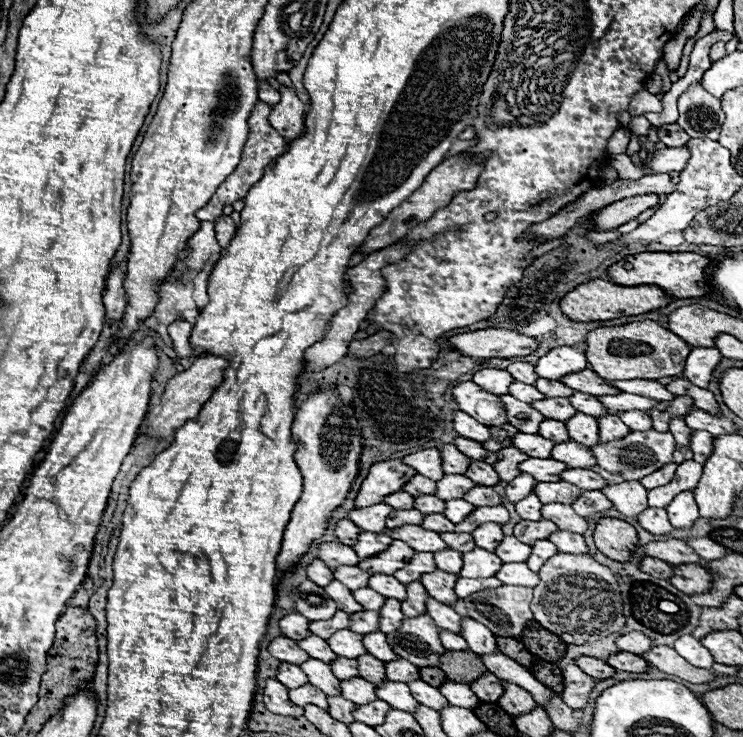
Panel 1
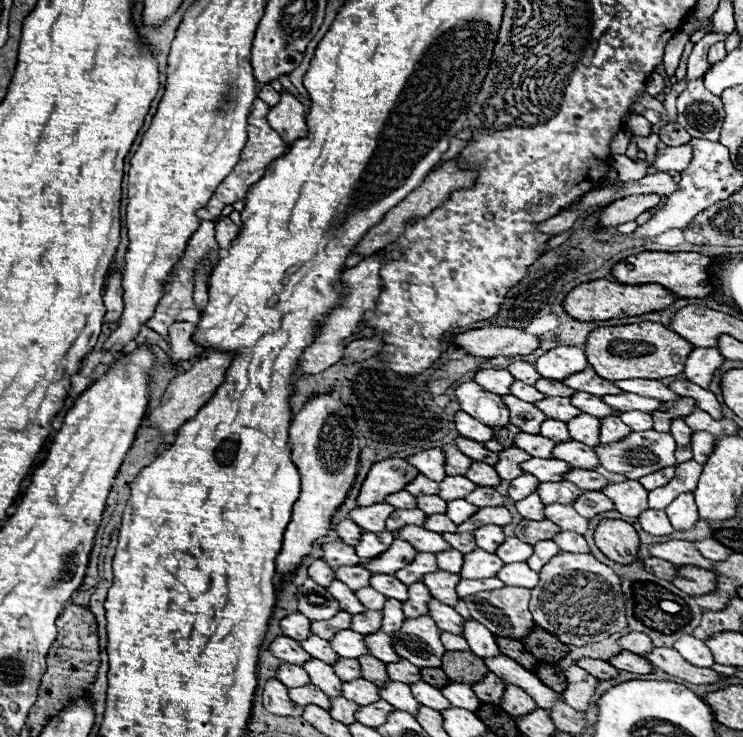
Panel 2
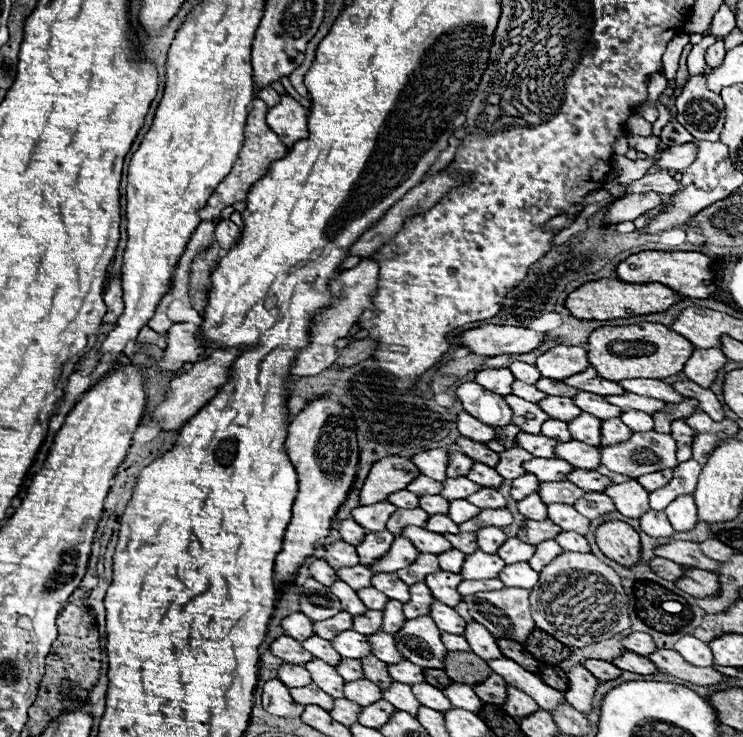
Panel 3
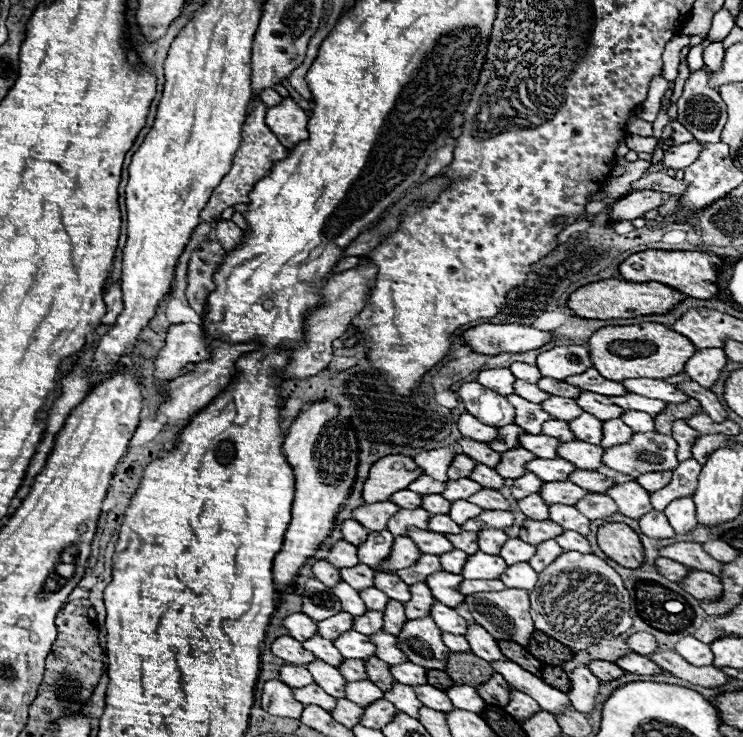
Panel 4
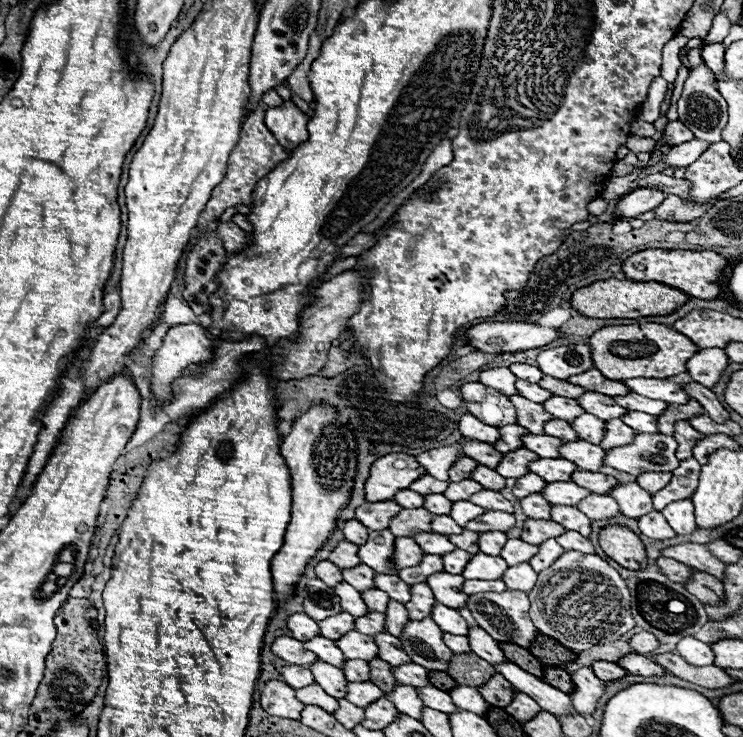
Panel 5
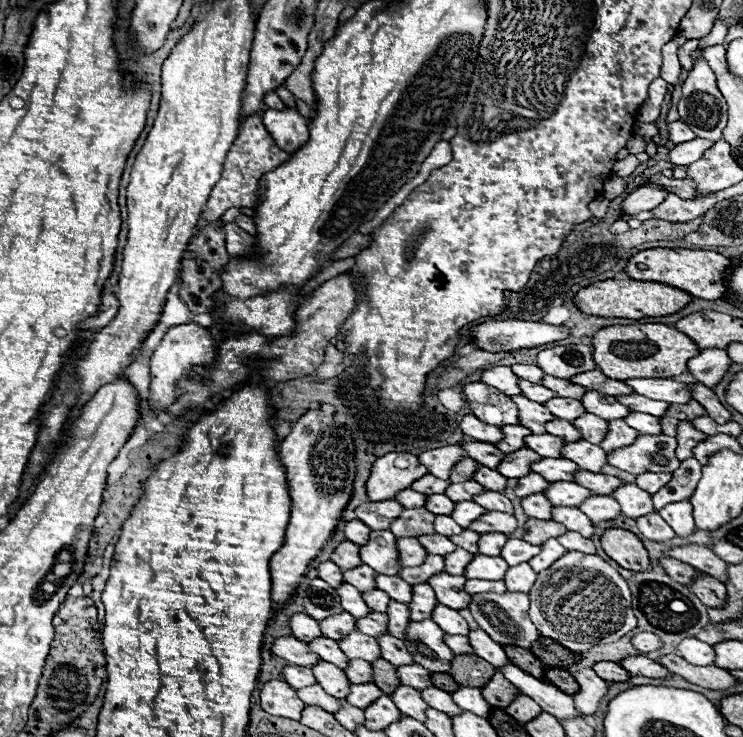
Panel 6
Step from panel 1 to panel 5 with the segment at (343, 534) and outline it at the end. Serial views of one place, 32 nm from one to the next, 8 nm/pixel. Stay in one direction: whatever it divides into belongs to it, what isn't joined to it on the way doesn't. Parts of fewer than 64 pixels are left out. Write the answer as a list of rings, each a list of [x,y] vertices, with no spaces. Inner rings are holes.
[[[356,520],[344,522],[342,532],[344,532],[344,538],[346,538],[348,542],[358,544],[358,546],[368,540],[368,528],[366,528],[366,526],[360,526],[360,522],[356,522]]]

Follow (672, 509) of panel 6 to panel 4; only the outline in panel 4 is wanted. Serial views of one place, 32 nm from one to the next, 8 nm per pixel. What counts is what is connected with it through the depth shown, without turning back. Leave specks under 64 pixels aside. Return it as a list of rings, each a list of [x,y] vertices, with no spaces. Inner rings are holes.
[[[686,496],[686,498],[678,498],[674,502],[670,502],[670,506],[664,510],[668,522],[672,524],[672,528],[678,532],[678,534],[686,534],[686,532],[692,532],[696,528],[696,506],[694,506],[694,500],[692,496]]]

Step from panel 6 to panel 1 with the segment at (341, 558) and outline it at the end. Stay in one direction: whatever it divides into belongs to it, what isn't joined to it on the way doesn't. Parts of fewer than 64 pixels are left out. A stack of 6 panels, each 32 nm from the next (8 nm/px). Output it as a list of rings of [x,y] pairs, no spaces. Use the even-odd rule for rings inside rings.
[[[324,542],[318,546],[318,558],[328,566],[328,568],[336,568],[336,566],[356,566],[356,562],[360,562],[360,558],[356,556],[356,552],[340,542]]]

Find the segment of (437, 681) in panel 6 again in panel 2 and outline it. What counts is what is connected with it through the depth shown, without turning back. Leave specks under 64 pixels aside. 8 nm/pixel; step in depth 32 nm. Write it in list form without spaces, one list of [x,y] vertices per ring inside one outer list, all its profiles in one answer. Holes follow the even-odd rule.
[[[422,668],[422,680],[428,682],[430,686],[436,686],[436,688],[442,688],[444,684],[448,684],[448,678],[446,674],[442,672],[442,668]]]

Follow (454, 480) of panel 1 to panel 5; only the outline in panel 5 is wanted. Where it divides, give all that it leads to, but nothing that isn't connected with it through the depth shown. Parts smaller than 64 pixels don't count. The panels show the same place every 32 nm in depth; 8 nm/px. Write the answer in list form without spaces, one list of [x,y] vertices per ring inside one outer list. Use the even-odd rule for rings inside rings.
[[[470,478],[466,480],[460,480],[460,482],[450,482],[444,496],[450,500],[450,502],[458,502],[458,500],[468,500],[472,494],[480,492],[482,486]]]

